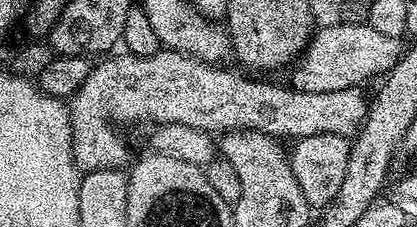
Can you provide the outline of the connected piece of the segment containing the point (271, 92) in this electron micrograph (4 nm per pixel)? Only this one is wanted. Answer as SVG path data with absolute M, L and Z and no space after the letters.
M160 48L157 51L157 54L116 52L100 60L105 62L97 61L90 76L86 76L86 80L72 95L67 103L68 112L72 116L72 155L81 171L114 170L123 167L124 161L129 161L128 146L123 136L116 131L116 122L152 122L153 127L190 124L190 128L209 132L257 130L277 140L299 140L315 134L355 135L368 112L366 94L364 98L363 89L360 88L338 92L302 92L292 89L288 84L275 86L272 82L259 82L256 79L259 77L244 72L235 74L232 70L220 70L224 68L203 62L200 58L191 58L177 50Z

